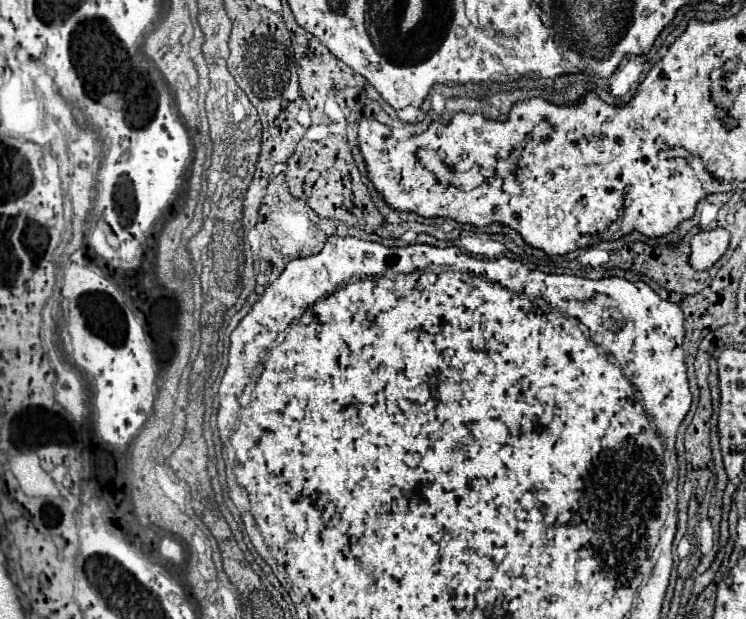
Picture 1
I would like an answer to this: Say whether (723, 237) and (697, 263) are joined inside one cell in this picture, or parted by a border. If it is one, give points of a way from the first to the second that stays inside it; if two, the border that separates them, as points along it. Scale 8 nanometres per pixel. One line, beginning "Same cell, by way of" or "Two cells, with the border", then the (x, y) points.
Same cell, by way of (711, 249)

